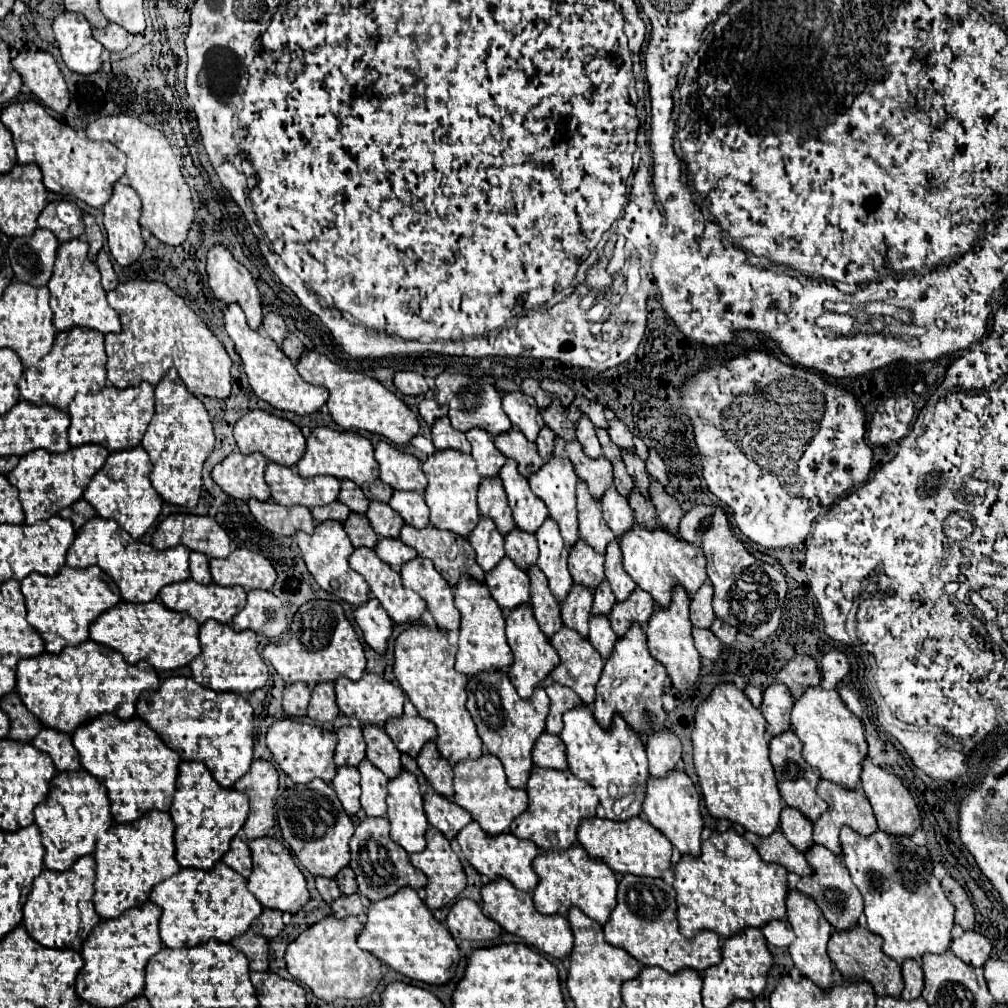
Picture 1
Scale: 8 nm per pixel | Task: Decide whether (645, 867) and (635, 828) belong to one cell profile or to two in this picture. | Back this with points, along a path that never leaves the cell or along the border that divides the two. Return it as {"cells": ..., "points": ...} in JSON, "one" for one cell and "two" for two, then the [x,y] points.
{"cells":"one","points":[[648,867],[651,846]]}

